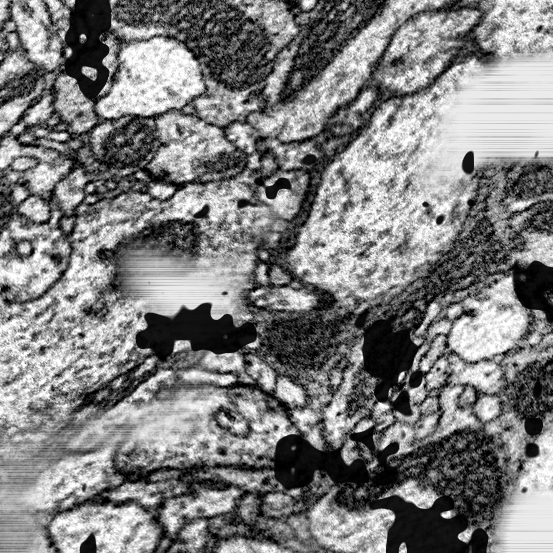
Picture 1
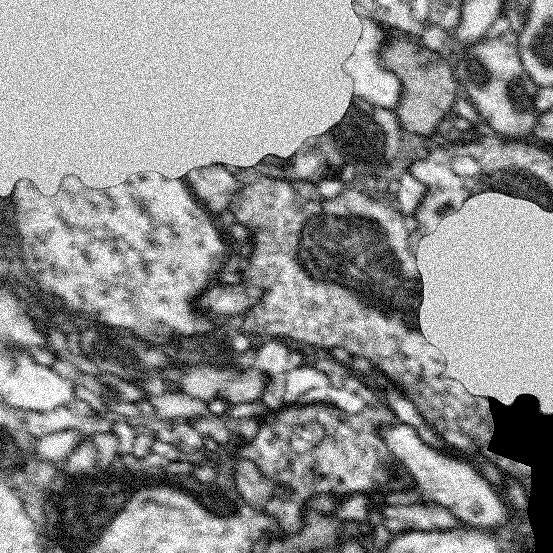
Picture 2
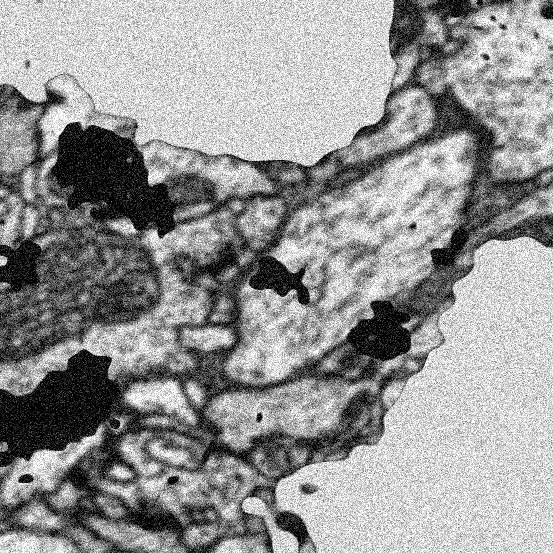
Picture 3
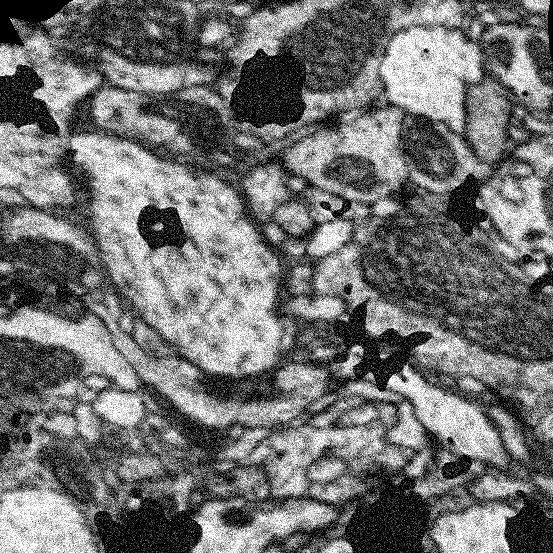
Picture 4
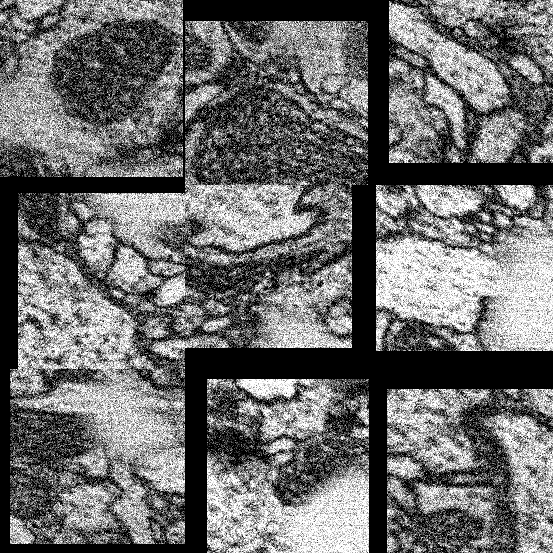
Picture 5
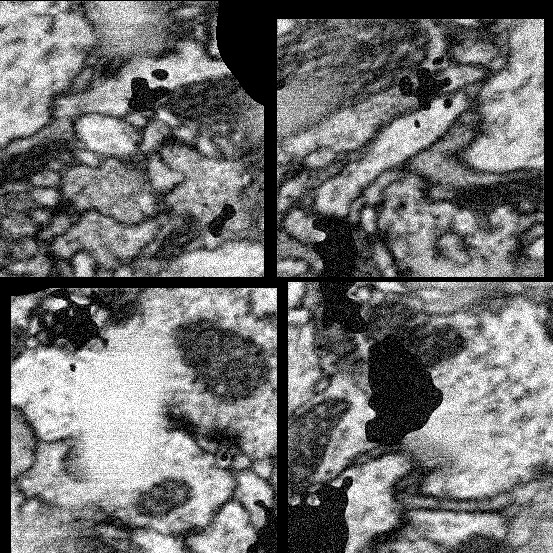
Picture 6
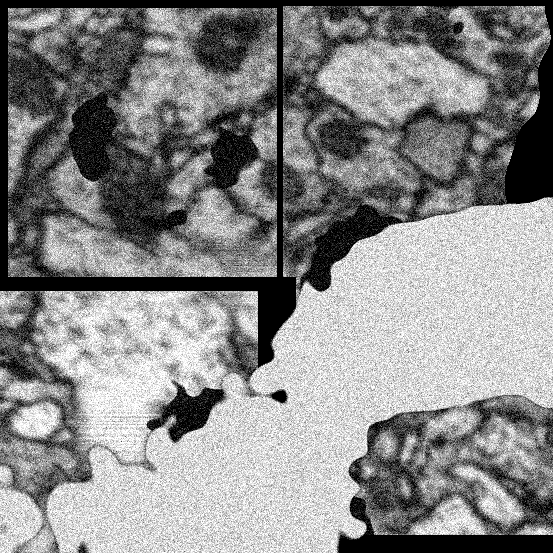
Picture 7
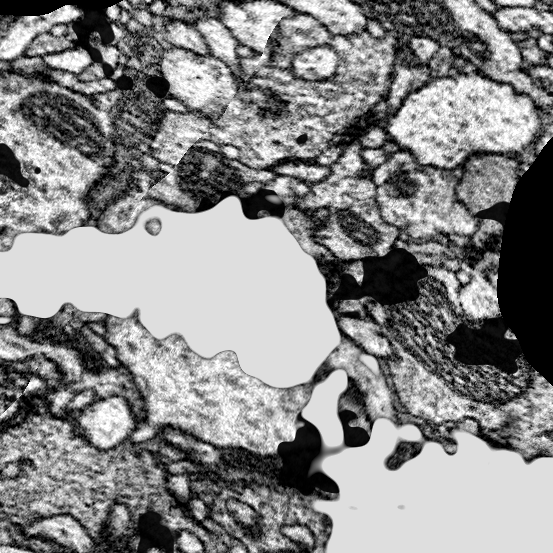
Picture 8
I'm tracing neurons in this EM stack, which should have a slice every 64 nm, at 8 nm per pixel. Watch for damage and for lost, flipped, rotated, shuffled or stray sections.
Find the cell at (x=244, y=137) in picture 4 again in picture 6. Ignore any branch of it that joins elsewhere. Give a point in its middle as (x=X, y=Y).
(x=263, y=468)

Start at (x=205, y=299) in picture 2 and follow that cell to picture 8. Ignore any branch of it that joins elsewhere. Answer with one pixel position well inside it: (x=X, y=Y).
(x=365, y=333)

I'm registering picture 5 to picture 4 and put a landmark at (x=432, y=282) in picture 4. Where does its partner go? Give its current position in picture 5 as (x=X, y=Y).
(x=252, y=153)

